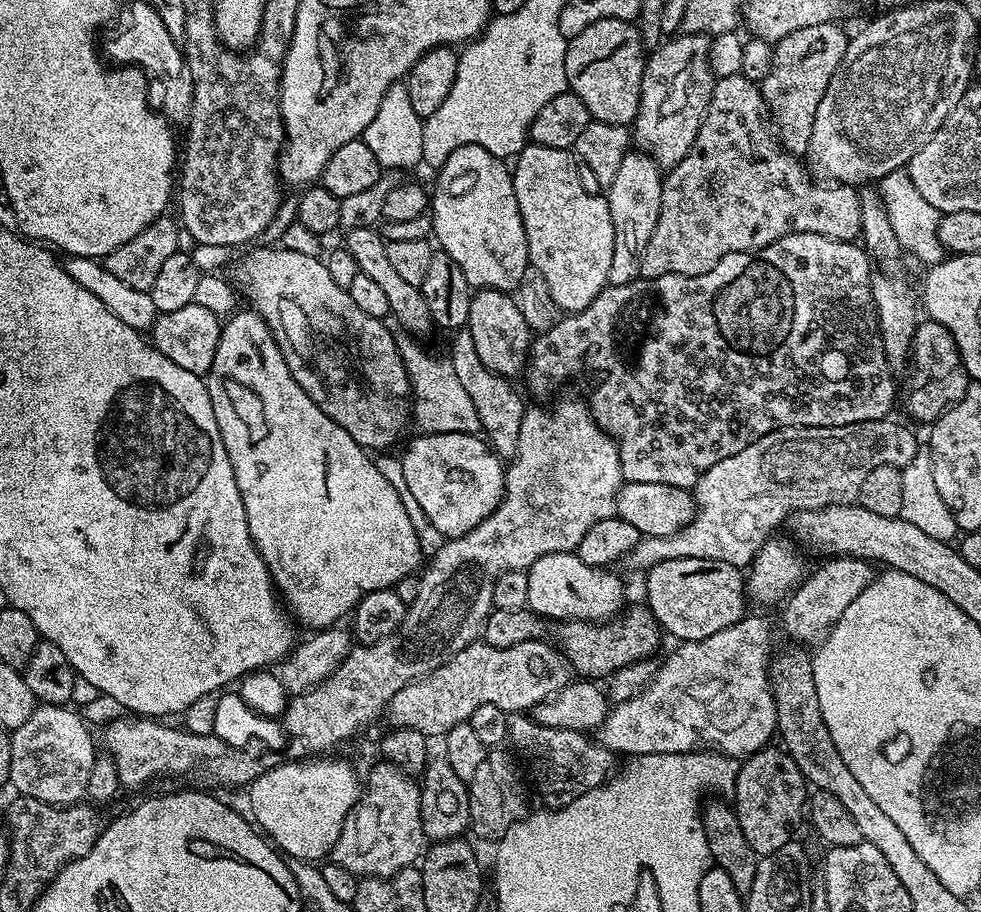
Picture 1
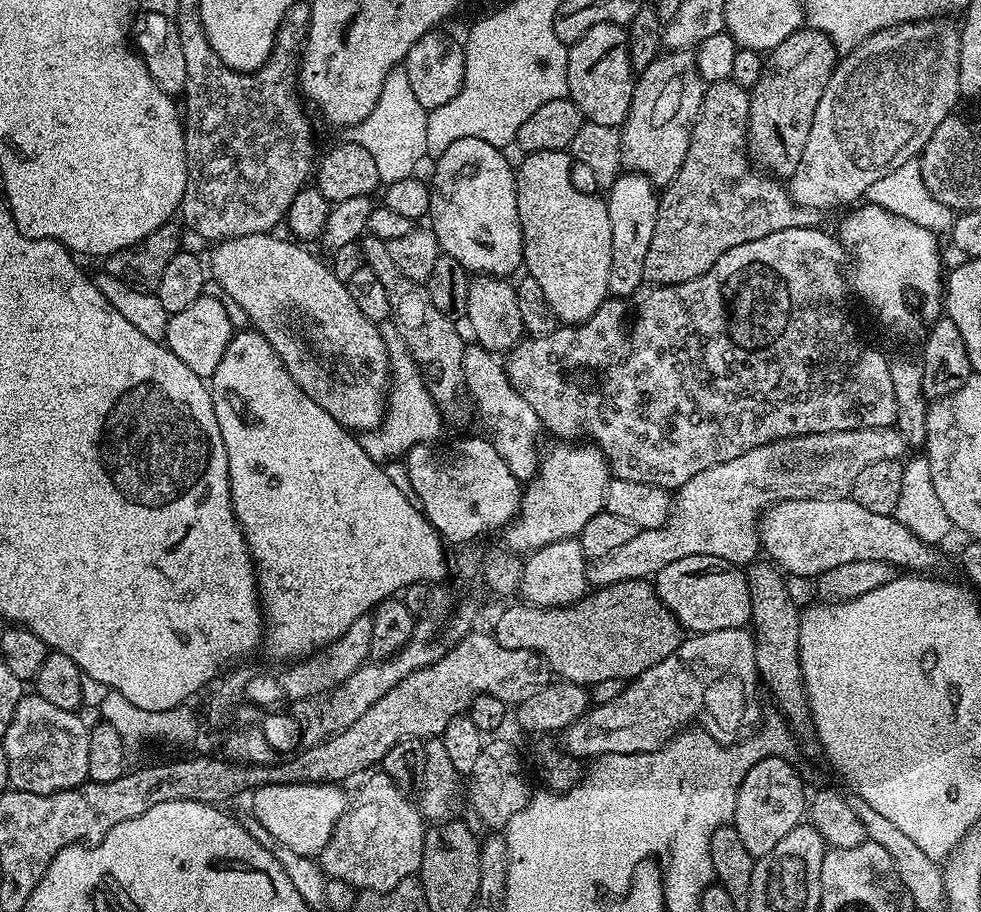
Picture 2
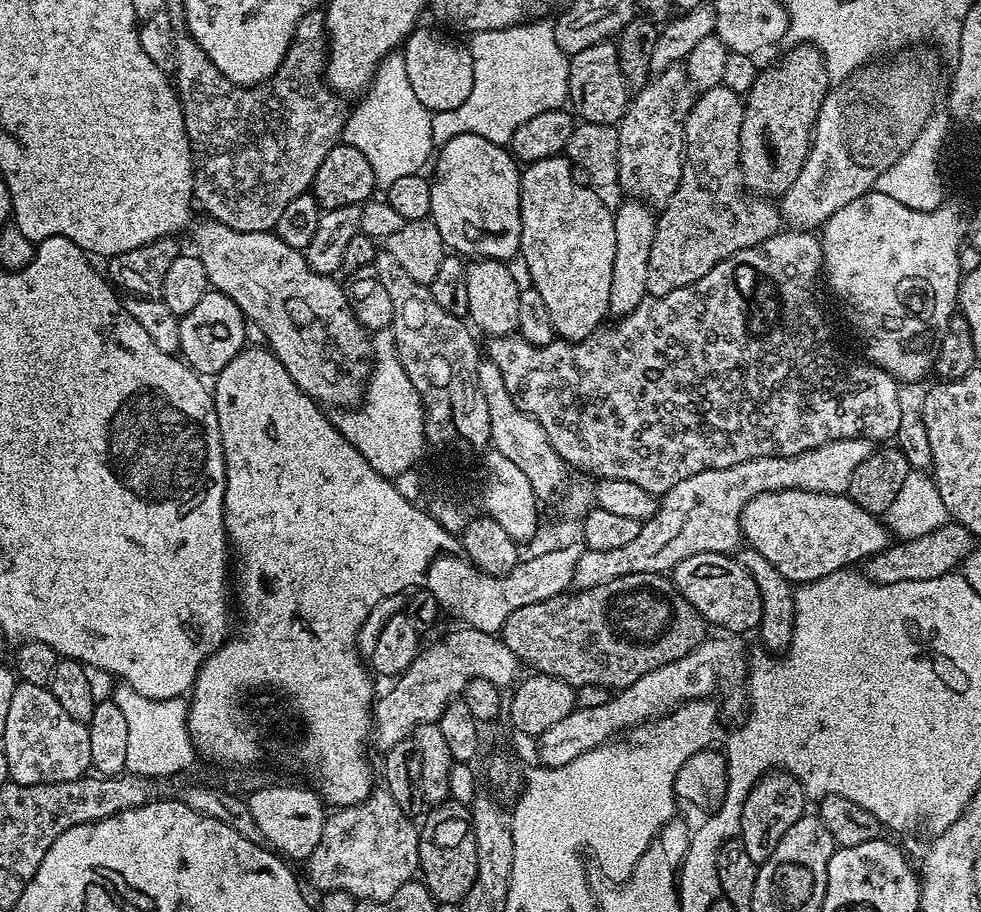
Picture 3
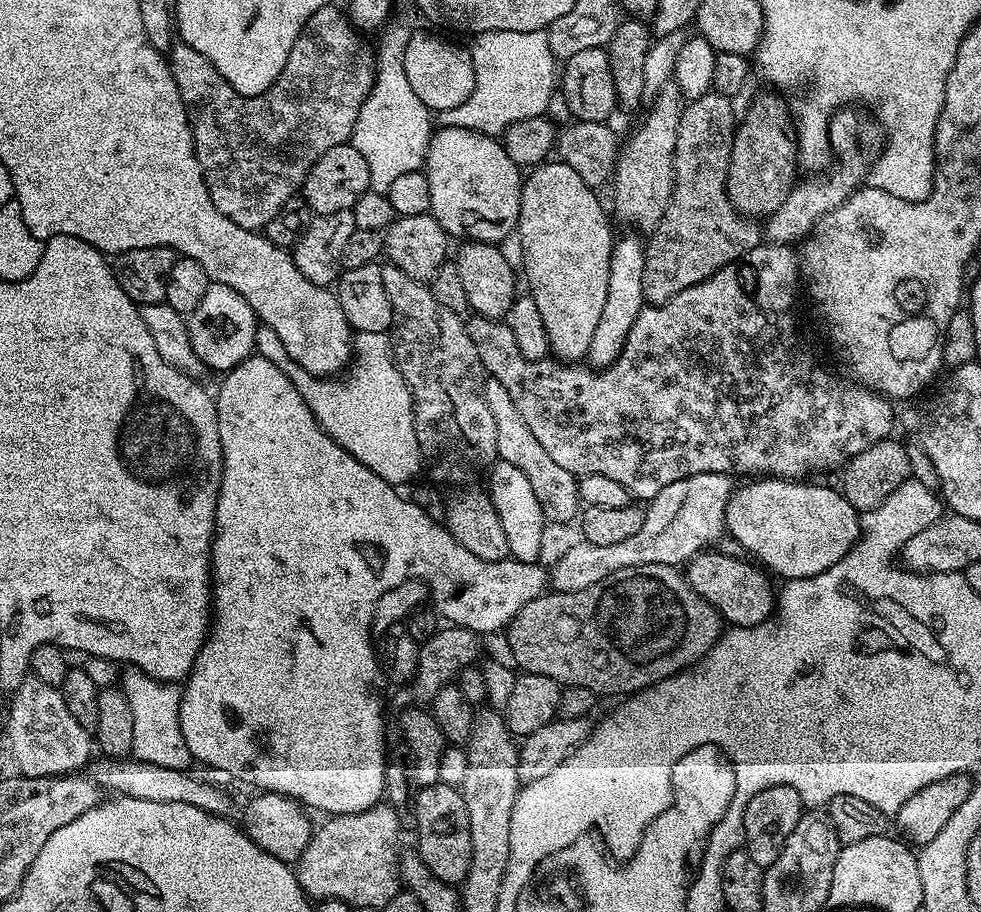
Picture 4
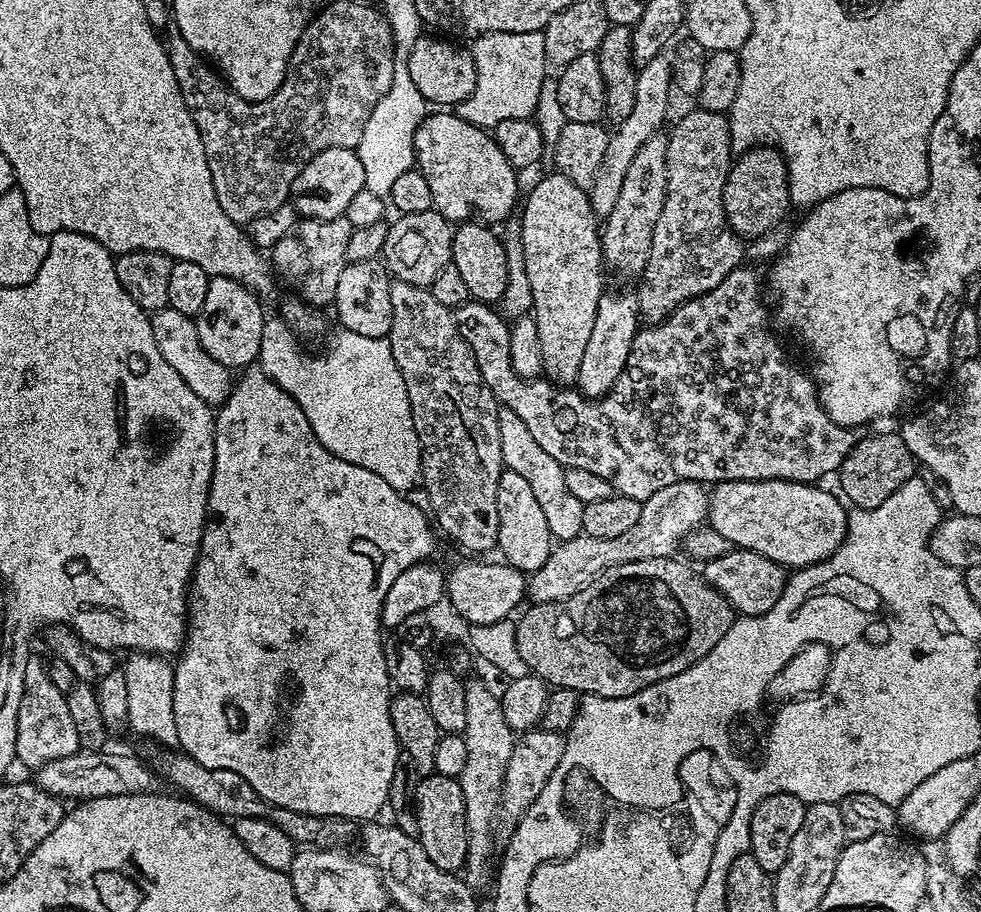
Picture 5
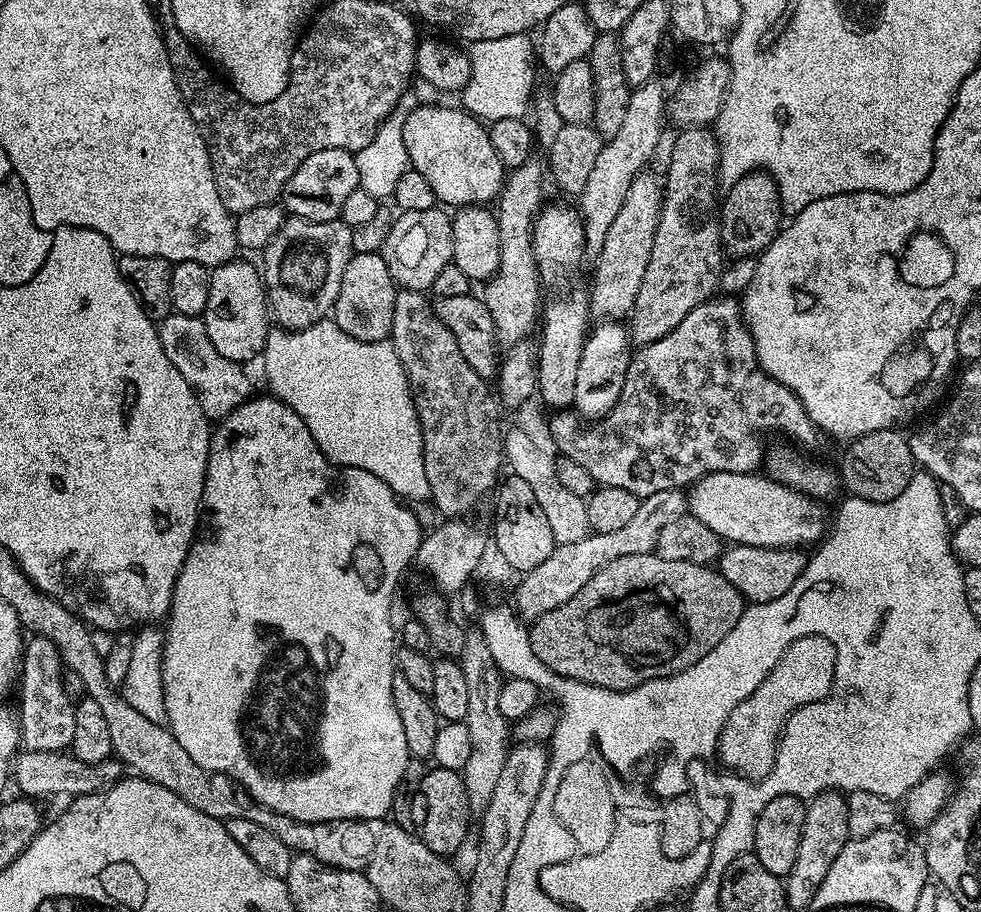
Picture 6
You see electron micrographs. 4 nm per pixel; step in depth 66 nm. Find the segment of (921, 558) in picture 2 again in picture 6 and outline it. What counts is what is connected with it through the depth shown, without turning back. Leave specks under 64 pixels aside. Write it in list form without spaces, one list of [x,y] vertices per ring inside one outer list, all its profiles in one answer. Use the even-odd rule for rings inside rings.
[[[712,472],[691,485],[686,508],[698,522],[710,526],[721,541],[732,544],[800,548],[804,544],[815,545],[826,535],[825,505],[821,501],[803,496],[764,474]]]

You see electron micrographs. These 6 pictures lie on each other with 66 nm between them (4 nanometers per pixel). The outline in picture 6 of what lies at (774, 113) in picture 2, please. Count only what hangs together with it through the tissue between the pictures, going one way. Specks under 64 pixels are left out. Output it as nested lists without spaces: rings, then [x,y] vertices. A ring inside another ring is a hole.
[[[757,170],[746,174],[742,178],[738,178],[738,182],[734,182],[727,189],[728,193],[723,193],[722,203],[719,205],[718,219],[720,221],[720,242],[724,245],[725,257],[731,258],[733,261],[742,260],[747,256],[759,257],[760,253],[766,251],[770,246],[770,242],[774,242],[774,238],[779,234],[782,227],[782,209],[780,207],[780,195],[778,194],[778,186],[773,182],[771,176],[763,170]]]

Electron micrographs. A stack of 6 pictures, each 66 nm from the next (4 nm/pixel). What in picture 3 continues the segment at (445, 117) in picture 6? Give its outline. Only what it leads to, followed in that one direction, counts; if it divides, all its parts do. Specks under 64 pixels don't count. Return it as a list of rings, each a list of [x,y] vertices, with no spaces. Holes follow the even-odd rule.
[[[458,134],[458,138],[439,145],[435,164],[430,218],[442,234],[445,249],[461,258],[511,261],[511,256],[519,253],[522,234],[521,169],[511,151],[478,134]]]

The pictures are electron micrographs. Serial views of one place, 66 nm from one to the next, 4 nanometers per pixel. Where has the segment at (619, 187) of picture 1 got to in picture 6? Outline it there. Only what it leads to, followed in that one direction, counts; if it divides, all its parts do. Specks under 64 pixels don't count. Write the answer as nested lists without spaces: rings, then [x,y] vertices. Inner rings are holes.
[[[600,322],[589,331],[584,341],[582,362],[578,362],[578,379],[574,386],[574,408],[585,421],[603,420],[614,402],[618,402],[622,386],[626,386],[629,359],[630,332],[623,323]]]

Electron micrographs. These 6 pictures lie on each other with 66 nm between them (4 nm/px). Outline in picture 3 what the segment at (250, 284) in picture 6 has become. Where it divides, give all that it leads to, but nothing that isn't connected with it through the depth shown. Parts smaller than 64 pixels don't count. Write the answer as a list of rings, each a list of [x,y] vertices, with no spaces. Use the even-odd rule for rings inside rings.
[[[209,290],[190,310],[190,314],[179,317],[180,322],[180,351],[188,367],[200,373],[201,377],[212,378],[216,373],[221,372],[229,362],[232,361],[246,346],[244,340],[250,333],[249,325],[244,319],[242,310],[226,294]]]

